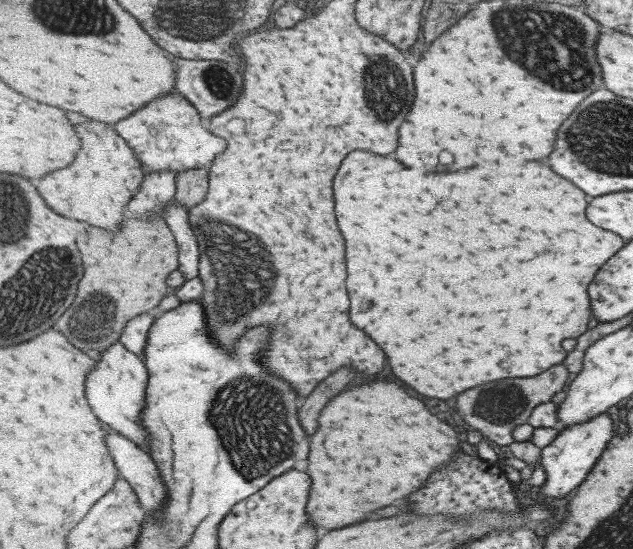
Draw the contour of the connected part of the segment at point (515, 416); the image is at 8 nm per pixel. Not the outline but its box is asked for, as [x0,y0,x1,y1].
[457,364,570,450]

